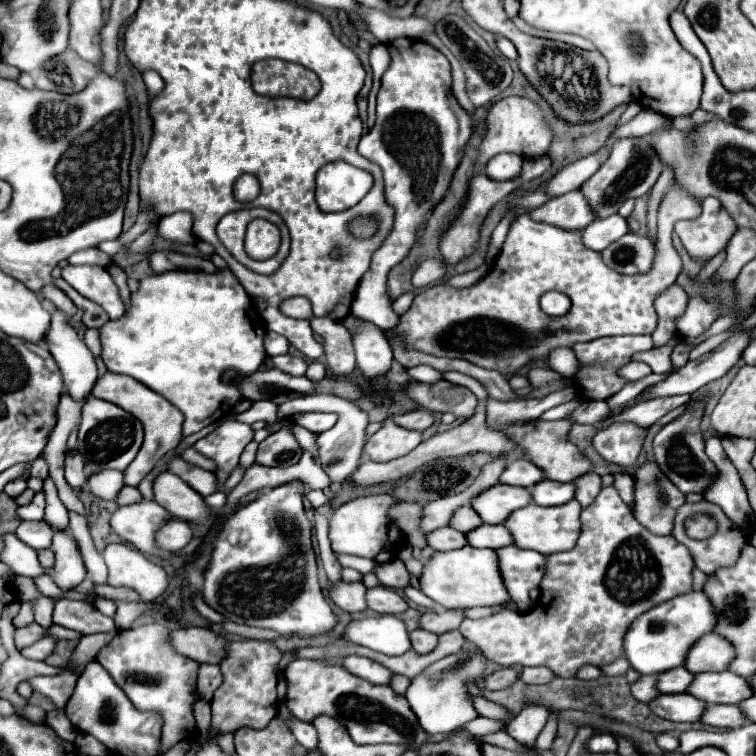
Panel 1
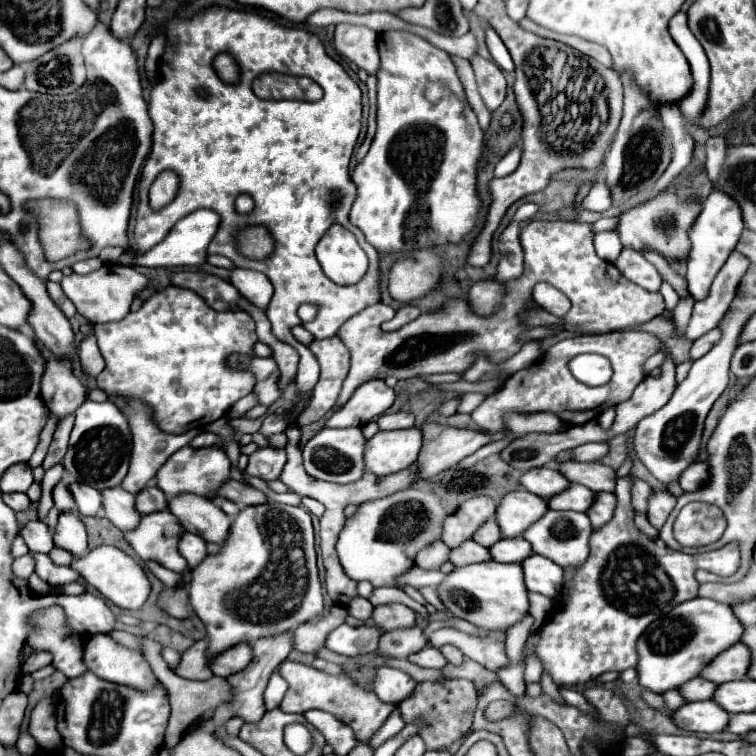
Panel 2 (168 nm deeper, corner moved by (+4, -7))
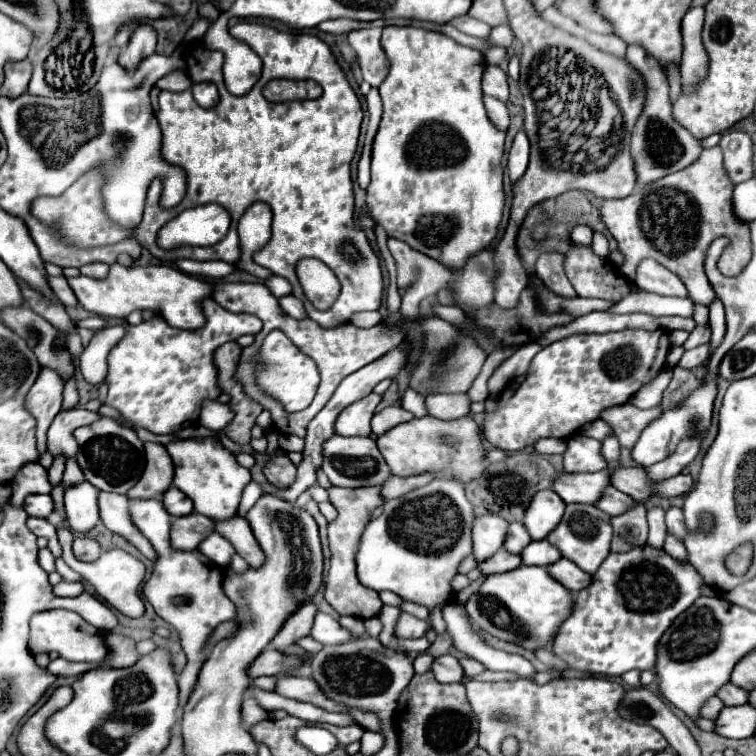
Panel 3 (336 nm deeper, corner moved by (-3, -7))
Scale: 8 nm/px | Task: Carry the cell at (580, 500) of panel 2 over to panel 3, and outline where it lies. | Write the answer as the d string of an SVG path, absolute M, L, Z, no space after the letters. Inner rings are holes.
M608 487L608 491L604 493L604 499L600 499L600 503L596 503L596 507L600 507L602 511L608 511L608 515L612 515L612 517L618 517L618 515L630 511L634 505L636 505L636 501L630 495L618 491L616 487Z

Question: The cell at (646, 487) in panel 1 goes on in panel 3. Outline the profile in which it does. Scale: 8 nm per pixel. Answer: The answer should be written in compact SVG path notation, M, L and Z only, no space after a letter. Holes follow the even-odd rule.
M672 507L672 509L666 511L666 527L680 541L684 541L688 537L688 529L684 525L684 515L678 507Z

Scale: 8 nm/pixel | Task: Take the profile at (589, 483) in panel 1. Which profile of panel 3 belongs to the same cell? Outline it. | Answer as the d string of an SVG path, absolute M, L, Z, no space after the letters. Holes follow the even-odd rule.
M638 503L636 511L628 511L628 515L612 517L612 527L614 527L614 539L612 539L614 553L626 553L632 547L644 547L648 537L646 507Z

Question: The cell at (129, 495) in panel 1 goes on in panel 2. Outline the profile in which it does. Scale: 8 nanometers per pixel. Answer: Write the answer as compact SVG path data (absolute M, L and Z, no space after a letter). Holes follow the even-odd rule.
M145 487L135 495L135 509L141 515L167 509L167 497L159 487Z

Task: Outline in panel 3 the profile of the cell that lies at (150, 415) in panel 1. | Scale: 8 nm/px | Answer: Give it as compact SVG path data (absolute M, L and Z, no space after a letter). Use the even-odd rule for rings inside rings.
M146 443L146 469L136 487L128 491L128 499L160 499L172 485L172 479L174 479L174 465L166 447L160 443Z

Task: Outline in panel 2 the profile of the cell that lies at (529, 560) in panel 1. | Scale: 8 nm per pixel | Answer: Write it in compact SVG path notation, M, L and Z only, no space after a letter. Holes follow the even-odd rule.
M531 555L525 561L521 561L521 569L525 573L527 591L541 593L541 595L547 595L553 599L563 587L561 585L563 569L545 557Z

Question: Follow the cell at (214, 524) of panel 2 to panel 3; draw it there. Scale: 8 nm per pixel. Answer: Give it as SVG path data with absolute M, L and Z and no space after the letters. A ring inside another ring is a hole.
M240 515L226 519L226 521L216 521L216 531L220 531L220 535L224 535L238 551L240 557L246 559L246 563L250 567L260 567L260 563L266 561L264 551L260 549L248 521Z

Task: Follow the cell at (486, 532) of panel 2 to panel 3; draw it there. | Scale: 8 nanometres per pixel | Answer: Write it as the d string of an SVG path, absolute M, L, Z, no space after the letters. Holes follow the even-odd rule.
M510 523L510 529L508 529L508 539L506 539L504 547L506 547L510 553L520 555L528 543L532 543L532 537L528 535L526 527L524 527L522 523Z

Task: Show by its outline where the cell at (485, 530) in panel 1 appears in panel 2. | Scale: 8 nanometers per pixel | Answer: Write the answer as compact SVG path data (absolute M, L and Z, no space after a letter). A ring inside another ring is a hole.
M513 537L513 539L499 539L497 543L493 543L489 547L489 553L495 561L503 561L503 563L519 563L521 559L529 557L529 543L525 543L525 539L521 537Z

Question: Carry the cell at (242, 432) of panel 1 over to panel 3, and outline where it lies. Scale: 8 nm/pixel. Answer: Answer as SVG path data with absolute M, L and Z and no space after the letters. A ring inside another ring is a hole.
M192 437L178 439L166 445L174 467L174 485L194 501L194 511L208 515L210 519L230 519L236 515L244 487L250 481L250 471L238 465L236 457L220 443L218 437Z

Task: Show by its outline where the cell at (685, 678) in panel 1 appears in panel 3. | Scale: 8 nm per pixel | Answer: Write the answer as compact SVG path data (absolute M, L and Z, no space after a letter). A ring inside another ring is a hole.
M726 683L720 691L718 691L718 697L728 697L728 699L722 699L726 705L744 705L748 703L748 691L732 685L732 683Z

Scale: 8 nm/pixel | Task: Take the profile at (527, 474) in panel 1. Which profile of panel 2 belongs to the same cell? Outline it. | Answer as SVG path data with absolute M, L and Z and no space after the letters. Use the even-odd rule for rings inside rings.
M537 467L537 469L529 469L521 475L519 485L543 499L547 499L549 495L557 495L561 493L561 489L565 489L569 483L567 479L557 471L557 469L549 469L549 467Z

